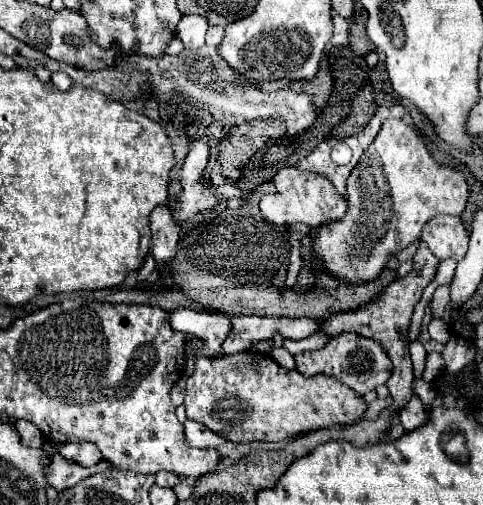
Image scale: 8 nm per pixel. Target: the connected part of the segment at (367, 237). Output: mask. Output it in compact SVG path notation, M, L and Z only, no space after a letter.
M385 120L379 136L367 150L367 160L353 168L347 178L347 214L341 220L331 224L311 228L309 236L313 238L315 258L321 262L323 270L331 276L343 280L345 284L365 284L383 272L389 258L395 252L407 248L415 240L419 240L421 228L437 214L453 214L459 216L467 202L467 182L465 178L453 170L437 164L427 150L423 136L417 132L413 122L405 120Z

